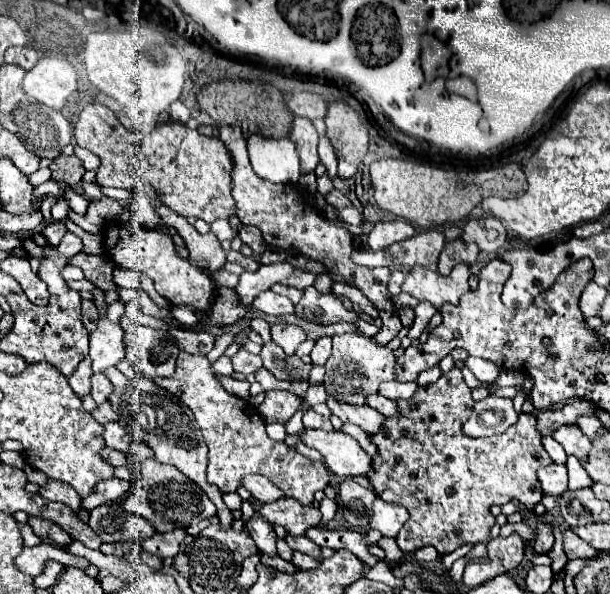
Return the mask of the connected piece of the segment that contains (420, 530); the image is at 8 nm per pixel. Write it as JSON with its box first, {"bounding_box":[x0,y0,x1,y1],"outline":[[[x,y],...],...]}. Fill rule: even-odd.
{"bounding_box":[365,369,551,555],"outline":[[[459,369],[443,373],[437,383],[425,387],[419,385],[413,397],[397,399],[395,403],[401,415],[397,419],[385,419],[385,431],[381,429],[371,435],[377,455],[373,457],[373,473],[365,477],[377,497],[387,503],[399,503],[409,511],[409,521],[401,527],[395,539],[401,551],[413,553],[417,547],[433,545],[439,555],[447,555],[465,543],[489,541],[489,529],[493,525],[491,505],[503,505],[511,499],[517,499],[533,513],[533,507],[543,497],[541,485],[537,483],[537,469],[551,463],[549,453],[541,445],[541,433],[535,427],[537,421],[533,415],[521,413],[517,425],[511,425],[503,435],[481,439],[463,435],[463,425],[471,416],[475,401]]]}

